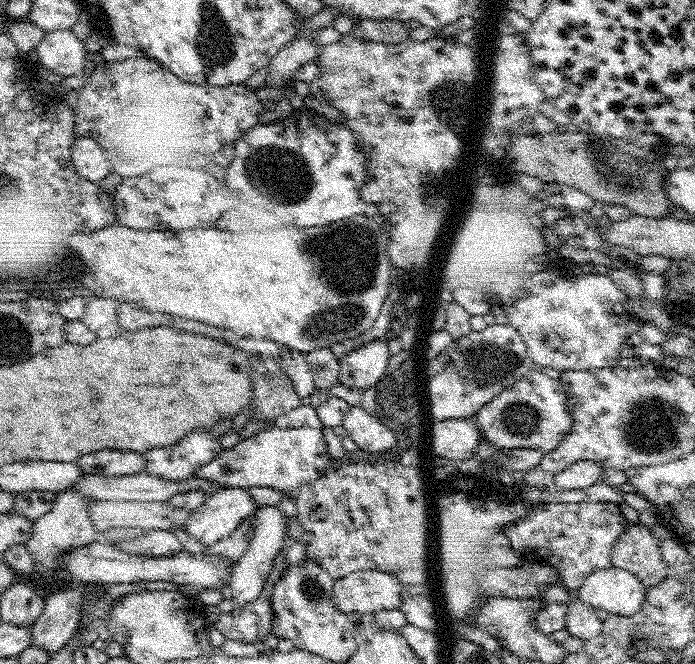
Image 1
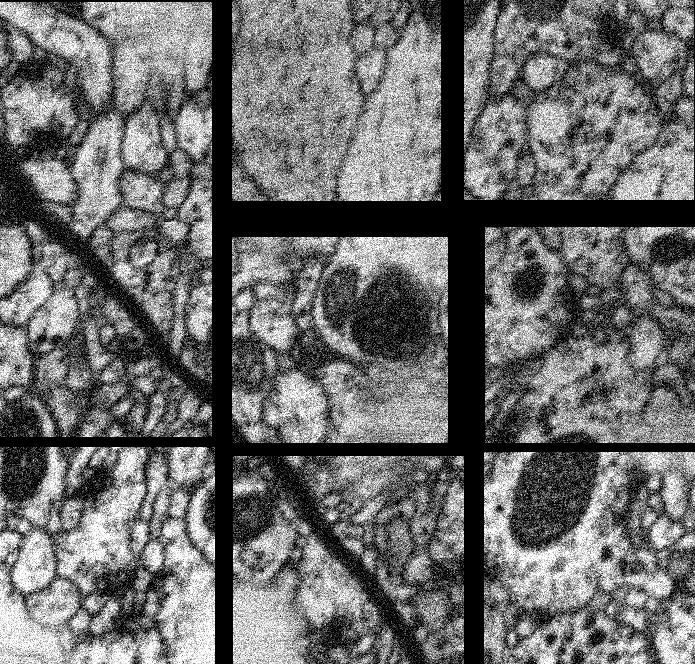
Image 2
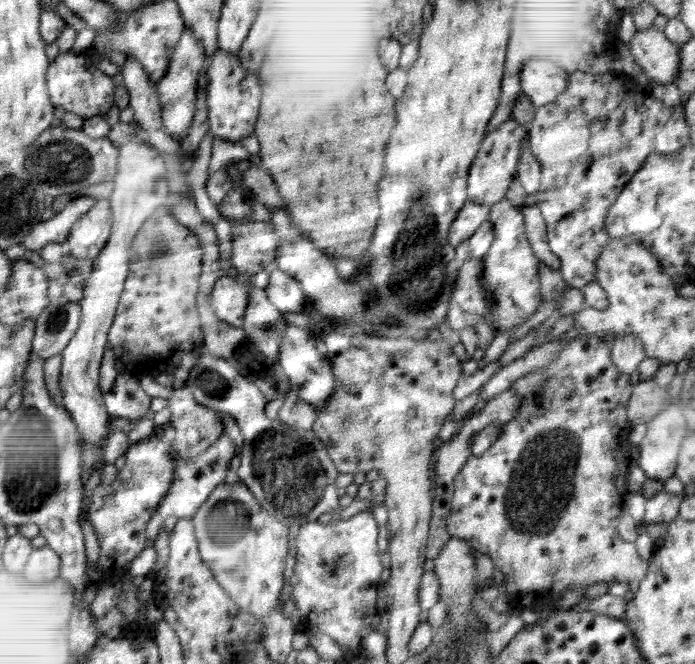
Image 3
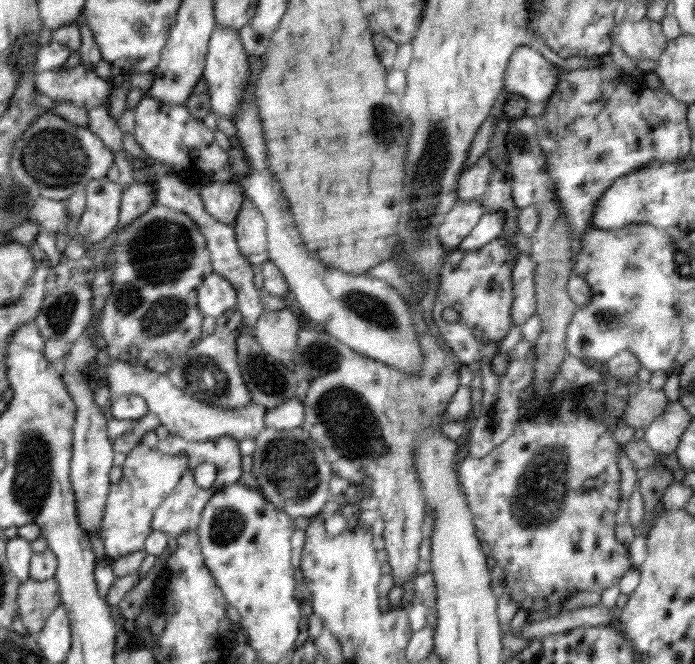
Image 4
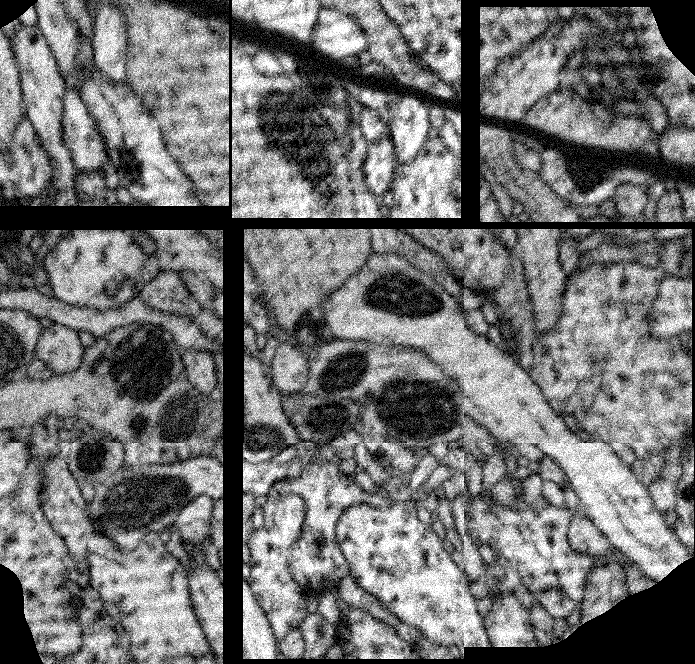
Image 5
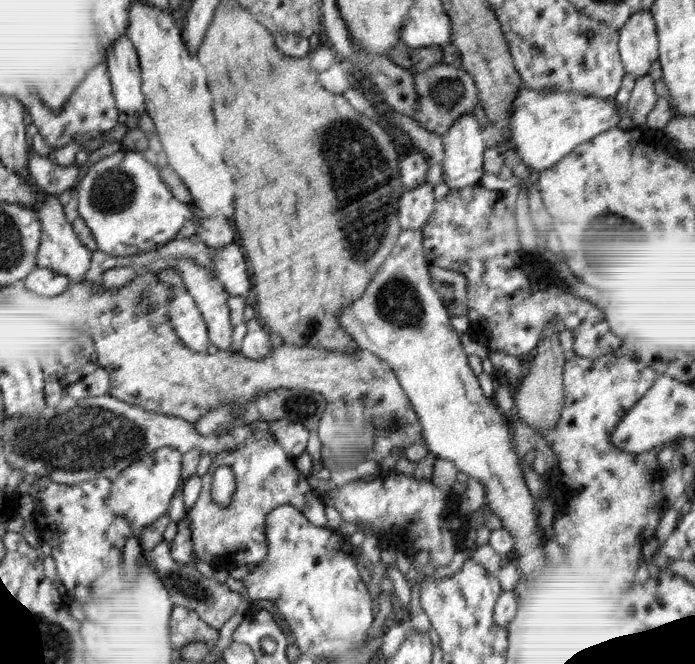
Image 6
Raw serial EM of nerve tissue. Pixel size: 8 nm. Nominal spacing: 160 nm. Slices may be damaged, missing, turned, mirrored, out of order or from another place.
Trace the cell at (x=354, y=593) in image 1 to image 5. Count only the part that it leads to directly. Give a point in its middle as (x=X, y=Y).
(x=60, y=348)

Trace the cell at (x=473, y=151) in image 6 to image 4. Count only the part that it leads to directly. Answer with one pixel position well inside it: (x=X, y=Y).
(x=488, y=230)

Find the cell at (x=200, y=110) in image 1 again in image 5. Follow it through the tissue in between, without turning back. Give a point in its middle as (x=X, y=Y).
(x=449, y=14)

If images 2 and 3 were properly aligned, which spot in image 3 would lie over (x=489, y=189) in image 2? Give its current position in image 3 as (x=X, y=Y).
(x=500, y=204)

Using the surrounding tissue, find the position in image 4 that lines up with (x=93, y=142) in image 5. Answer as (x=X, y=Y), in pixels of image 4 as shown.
(x=219, y=59)

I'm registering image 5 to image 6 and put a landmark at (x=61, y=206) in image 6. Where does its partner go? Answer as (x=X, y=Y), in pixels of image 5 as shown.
(x=30, y=296)

